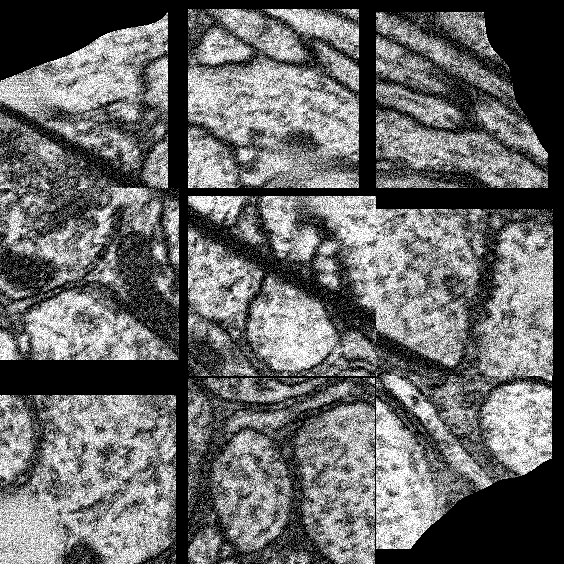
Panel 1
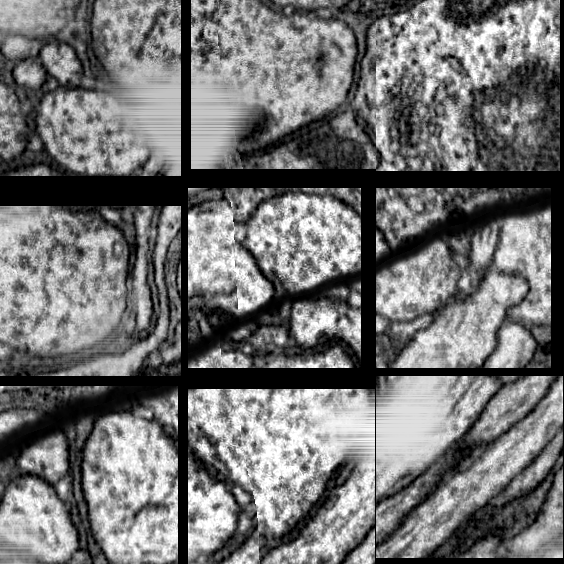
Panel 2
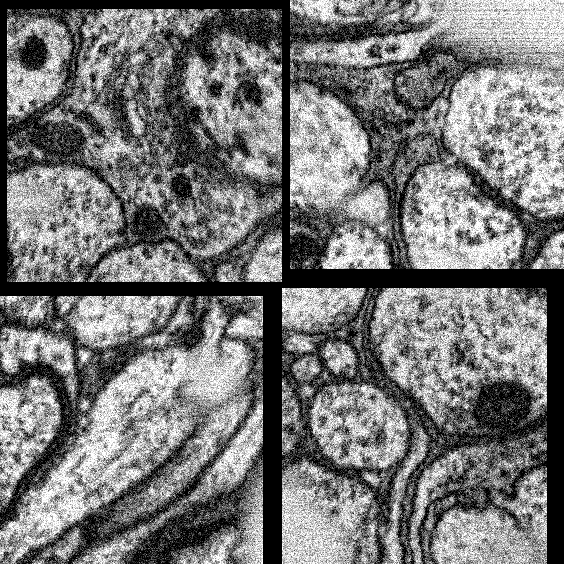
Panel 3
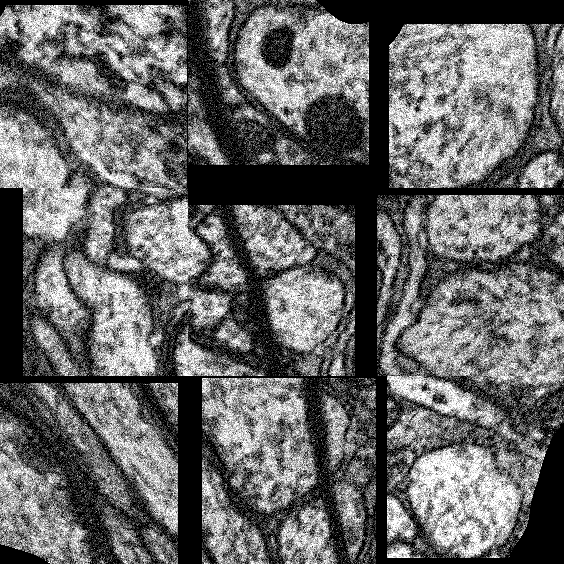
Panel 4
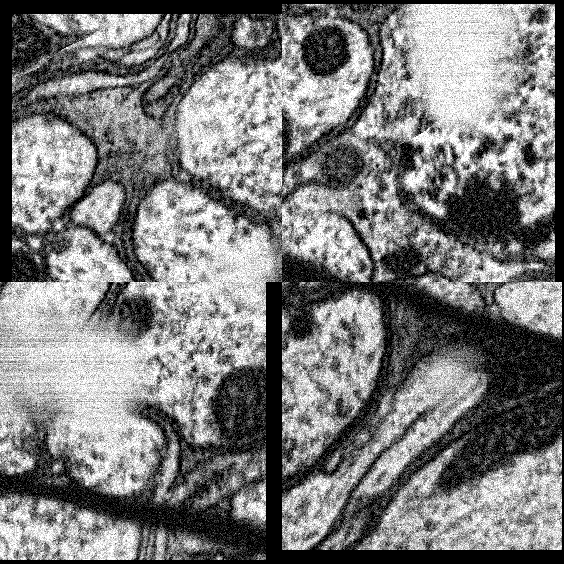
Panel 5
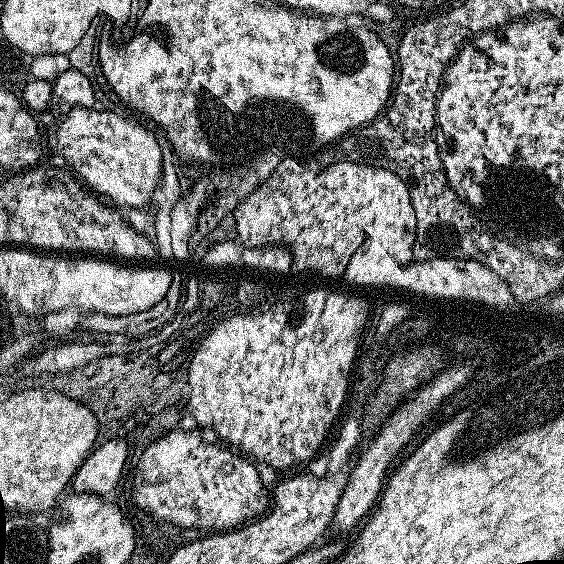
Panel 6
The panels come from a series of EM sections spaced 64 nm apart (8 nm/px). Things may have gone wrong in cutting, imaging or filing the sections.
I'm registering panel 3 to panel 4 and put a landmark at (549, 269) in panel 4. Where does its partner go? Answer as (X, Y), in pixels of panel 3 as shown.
(293, 463)

